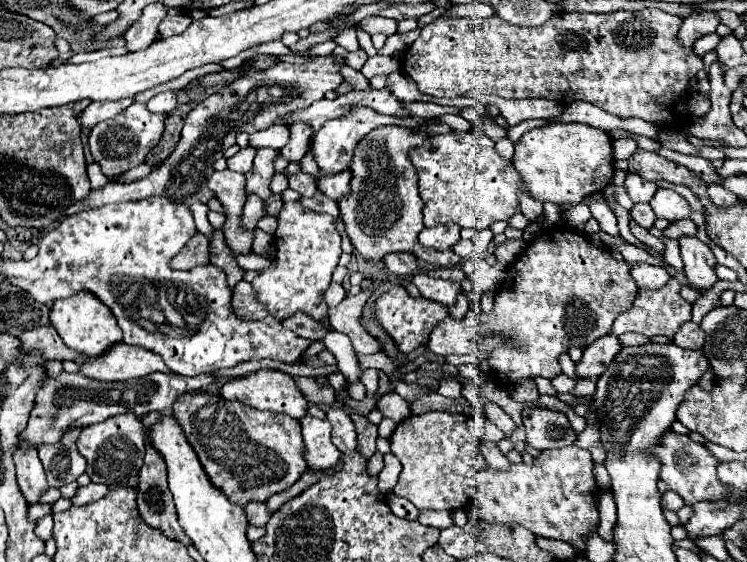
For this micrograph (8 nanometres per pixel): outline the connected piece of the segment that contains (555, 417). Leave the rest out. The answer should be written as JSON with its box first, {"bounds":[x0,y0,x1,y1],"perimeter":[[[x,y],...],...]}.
{"bounds":[522,408,577,450],"perimeter":[[[526,408],[522,419],[526,442],[537,450],[569,446],[577,438],[563,412],[546,408]]]}

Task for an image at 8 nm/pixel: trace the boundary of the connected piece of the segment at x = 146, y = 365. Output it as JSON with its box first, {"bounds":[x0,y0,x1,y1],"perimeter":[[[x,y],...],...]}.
{"bounds":[81,344,171,382],"perimeter":[[[115,344],[103,356],[93,358],[81,366],[81,374],[101,380],[101,382],[123,382],[131,378],[141,378],[153,372],[171,372],[159,354],[129,346],[129,344]]]}

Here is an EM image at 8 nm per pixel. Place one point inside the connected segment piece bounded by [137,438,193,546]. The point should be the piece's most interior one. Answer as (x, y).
(155, 504)

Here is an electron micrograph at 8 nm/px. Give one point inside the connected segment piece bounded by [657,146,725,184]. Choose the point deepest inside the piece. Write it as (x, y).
(701, 167)

